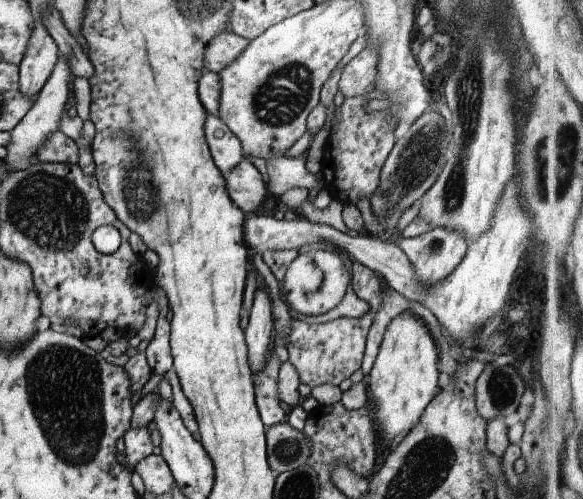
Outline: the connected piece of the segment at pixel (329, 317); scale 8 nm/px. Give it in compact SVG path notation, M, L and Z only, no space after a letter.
M349 285L347 287L345 296L341 299L341 302L335 308L332 308L329 312L322 315L302 315L298 313L294 315L299 321L303 321L309 324L326 323L341 317L359 318L363 316L369 310L367 302L362 301L353 290L353 287Z

